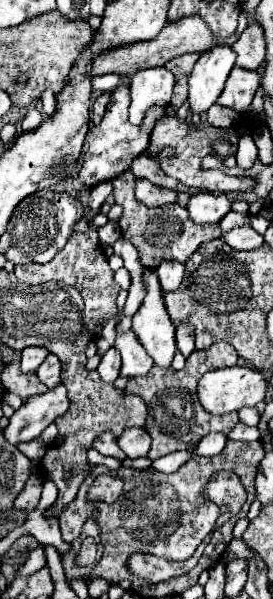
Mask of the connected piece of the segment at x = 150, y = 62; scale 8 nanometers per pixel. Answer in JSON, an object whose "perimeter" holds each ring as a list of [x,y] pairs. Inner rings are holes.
{"perimeter":[[[188,16],[188,18],[182,18],[178,22],[168,22],[154,40],[138,42],[138,44],[132,44],[132,46],[122,46],[122,48],[116,48],[116,50],[110,50],[106,54],[96,56],[94,66],[92,66],[92,76],[100,76],[100,74],[108,74],[108,72],[114,72],[114,74],[120,74],[120,76],[134,76],[138,70],[164,66],[168,60],[172,60],[180,54],[186,54],[186,52],[202,54],[202,52],[218,46],[218,44],[232,46],[236,40],[238,40],[236,32],[230,34],[228,38],[218,38],[218,36],[212,34],[212,30],[206,26],[206,22],[202,18]]]}

